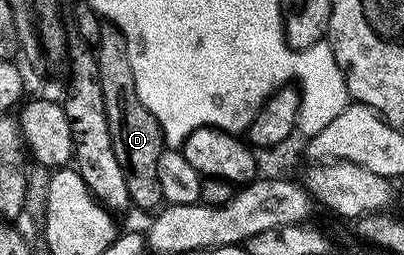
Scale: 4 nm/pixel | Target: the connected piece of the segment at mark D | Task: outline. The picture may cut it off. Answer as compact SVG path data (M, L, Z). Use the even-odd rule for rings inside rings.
M104 26L94 50L101 94L105 94L105 118L109 118L109 134L113 138L117 162L121 162L121 170L125 170L125 186L129 186L129 198L136 209L158 209L163 195L161 182L157 182L157 158L161 158L165 147L161 126L157 118L149 114L137 94L133 66L129 66L129 50L123 33L114 26Z

